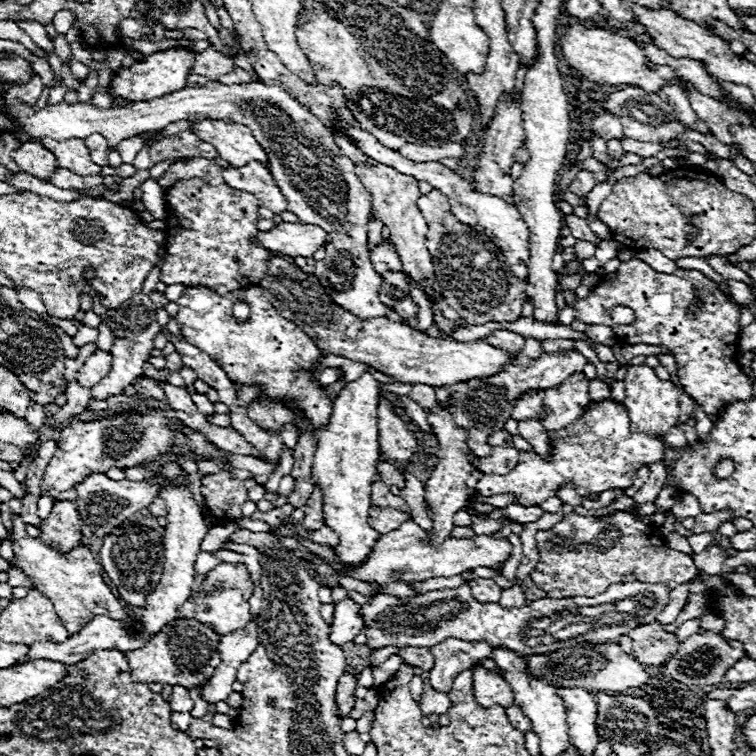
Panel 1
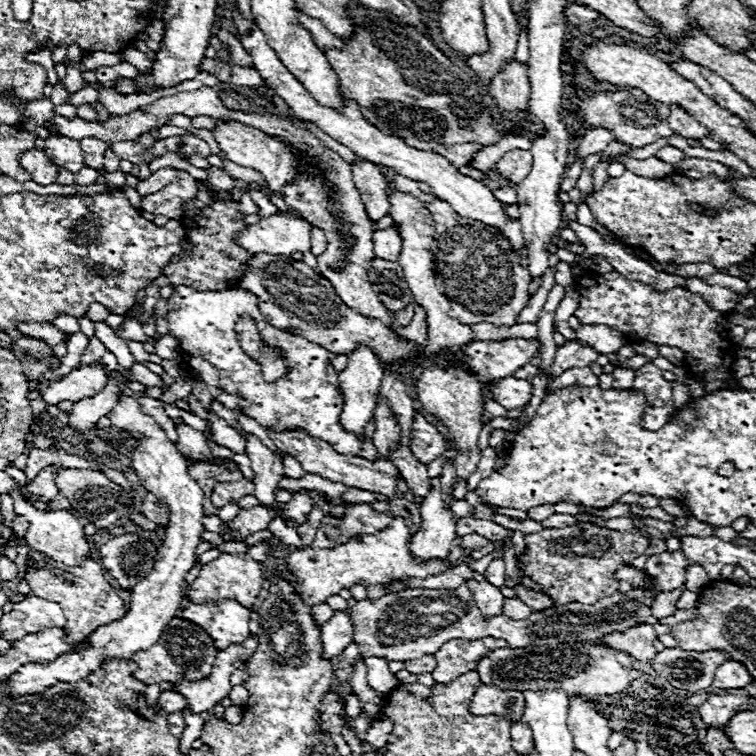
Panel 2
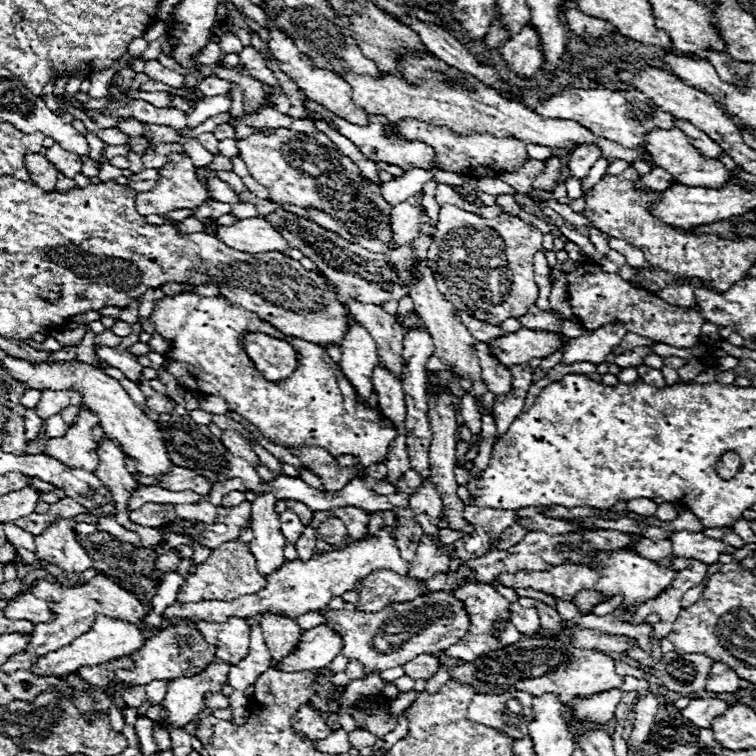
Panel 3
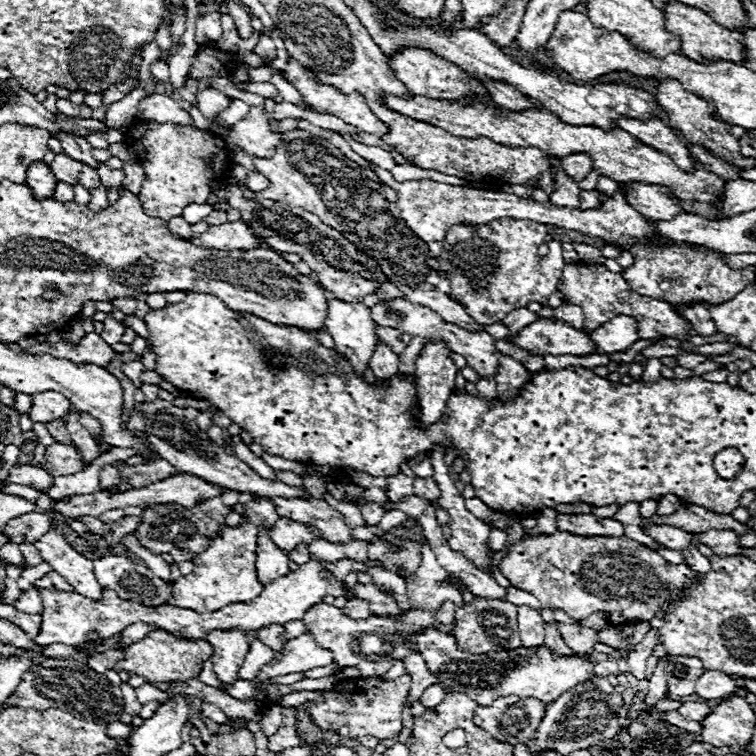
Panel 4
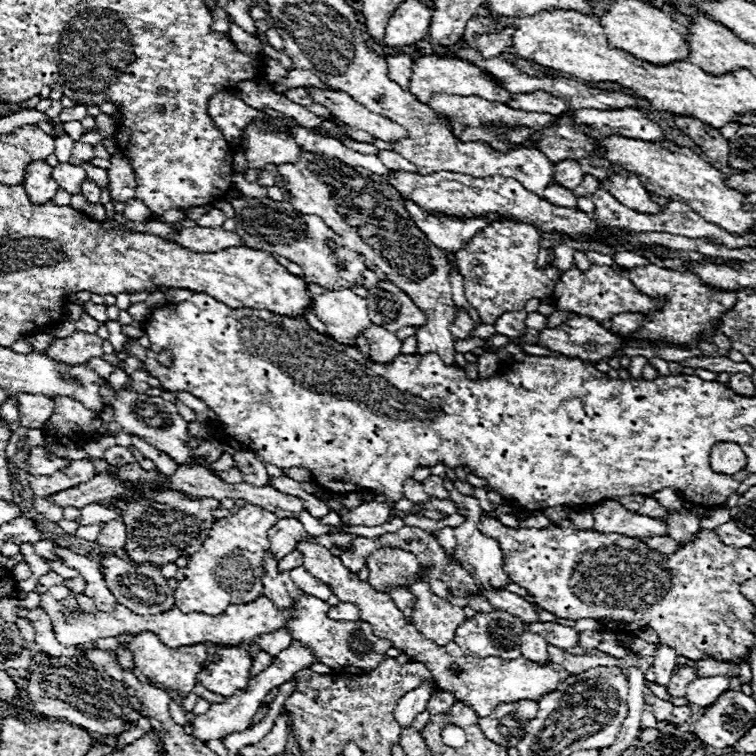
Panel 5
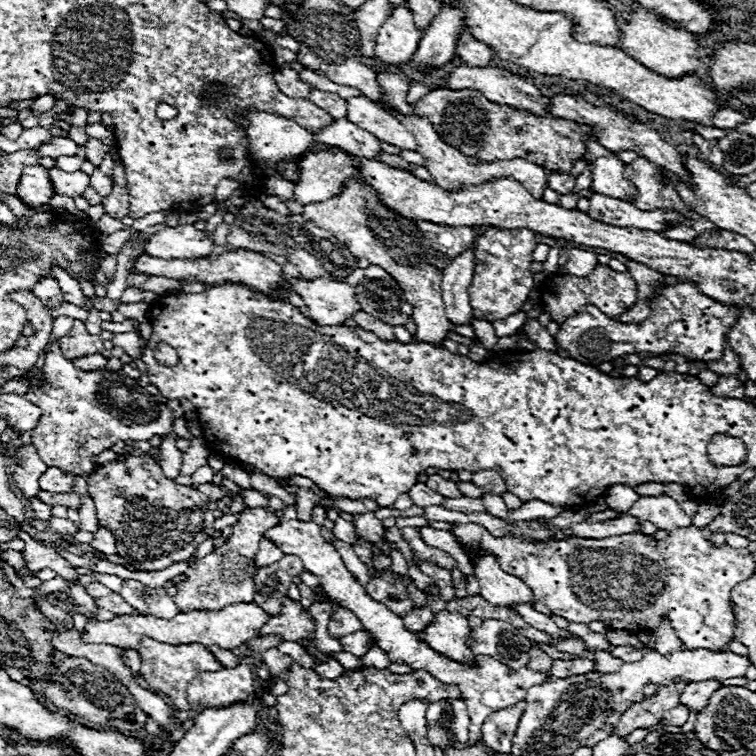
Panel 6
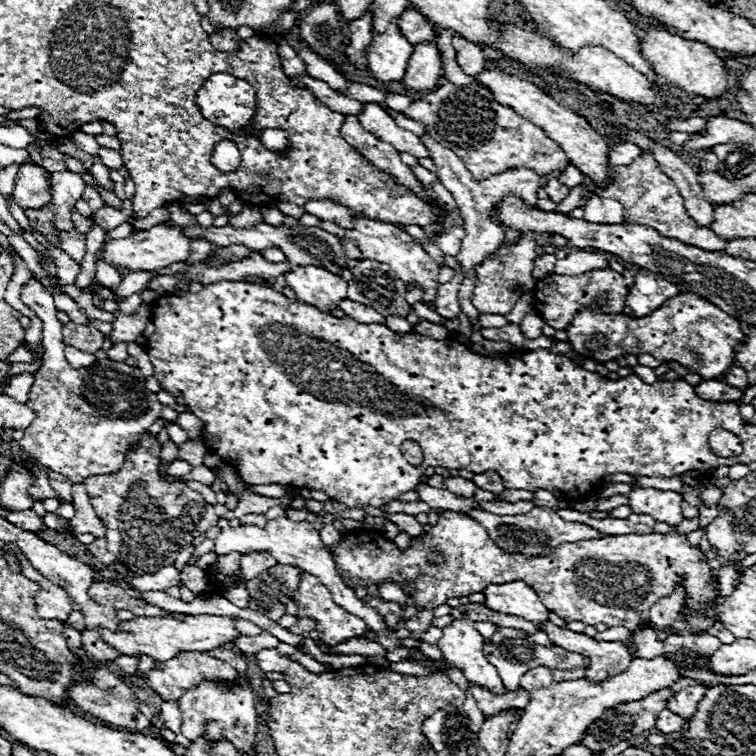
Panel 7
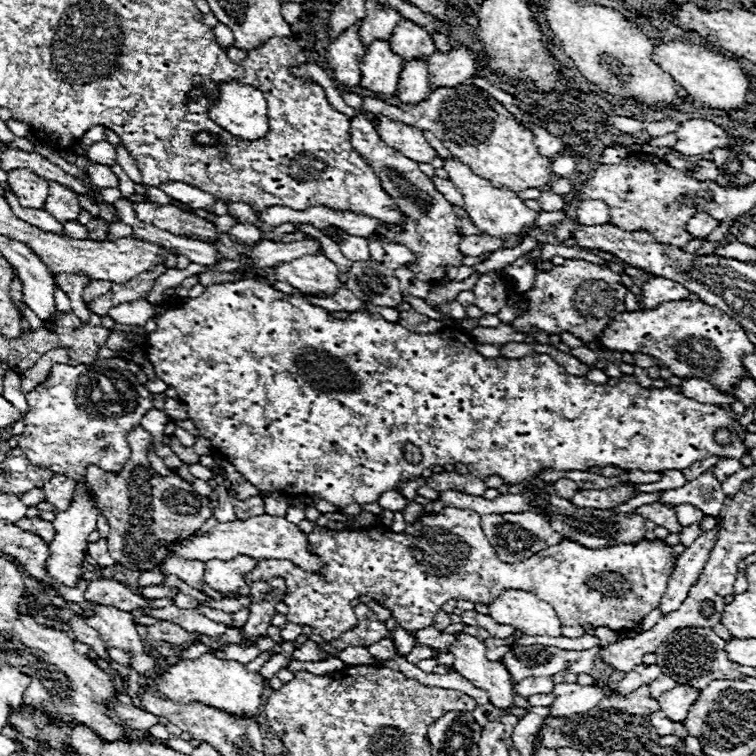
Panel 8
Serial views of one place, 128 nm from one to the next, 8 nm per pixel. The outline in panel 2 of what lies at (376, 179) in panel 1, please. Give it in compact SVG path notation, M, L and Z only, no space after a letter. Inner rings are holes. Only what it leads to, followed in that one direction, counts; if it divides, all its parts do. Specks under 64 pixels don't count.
M394 192L390 196L390 216L394 220L394 224L398 224L398 232L402 232L402 256L398 258L398 264L402 266L404 272L404 280L414 296L414 304L424 306L426 310L426 320L428 320L428 340L426 340L426 348L424 352L436 352L442 346L454 348L454 346L464 346L468 342L474 340L474 332L470 326L464 326L462 322L458 322L456 318L450 316L450 300L448 296L440 294L440 290L436 288L436 276L434 276L434 254L432 248L436 246L436 240L432 238L434 234L434 222L430 212L424 208L424 204L406 192Z

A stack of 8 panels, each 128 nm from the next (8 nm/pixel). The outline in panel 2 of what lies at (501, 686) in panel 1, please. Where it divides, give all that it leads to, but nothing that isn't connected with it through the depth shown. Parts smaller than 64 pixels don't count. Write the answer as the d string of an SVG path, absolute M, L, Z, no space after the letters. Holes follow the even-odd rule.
M480 684L472 696L470 710L476 716L504 714L504 718L520 720L524 708L524 696L518 690L502 690L494 684Z

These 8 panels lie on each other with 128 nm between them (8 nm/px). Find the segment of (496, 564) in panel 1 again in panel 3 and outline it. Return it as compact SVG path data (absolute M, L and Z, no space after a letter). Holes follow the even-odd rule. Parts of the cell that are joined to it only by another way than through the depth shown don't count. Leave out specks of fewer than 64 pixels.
M380 528L374 536L366 534L362 540L348 544L346 548L332 550L332 552L316 552L310 560L284 560L282 568L278 572L272 572L266 576L266 588L258 592L258 596L242 596L242 600L230 600L230 602L198 602L198 604L178 604L174 602L164 610L166 618L176 620L190 620L192 616L200 620L210 622L224 622L230 616L238 618L252 618L262 612L274 612L274 614L286 614L286 616L302 616L310 610L318 610L328 606L330 598L342 596L348 590L356 588L356 580L364 580L374 570L392 570L398 574L408 572L408 562L400 558L396 540L390 532L390 528Z

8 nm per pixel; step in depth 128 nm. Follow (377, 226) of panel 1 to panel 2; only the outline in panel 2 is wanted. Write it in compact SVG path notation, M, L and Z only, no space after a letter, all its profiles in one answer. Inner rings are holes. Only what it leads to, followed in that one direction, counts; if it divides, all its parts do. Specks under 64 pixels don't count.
M358 160L352 164L352 174L354 174L354 184L360 192L360 198L366 206L368 218L372 222L372 226L388 214L390 202L386 198L386 180L384 176L378 172L378 168L368 162L368 160Z

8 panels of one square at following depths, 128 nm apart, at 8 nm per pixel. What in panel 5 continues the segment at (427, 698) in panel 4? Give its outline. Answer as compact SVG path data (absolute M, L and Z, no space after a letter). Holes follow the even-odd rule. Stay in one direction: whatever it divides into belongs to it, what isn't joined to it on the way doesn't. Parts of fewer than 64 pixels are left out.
M436 692L436 694L432 694L432 698L430 698L430 702L428 702L428 712L430 714L442 714L442 712L446 712L452 704L456 702L456 698L454 698L454 694L450 694L450 692Z

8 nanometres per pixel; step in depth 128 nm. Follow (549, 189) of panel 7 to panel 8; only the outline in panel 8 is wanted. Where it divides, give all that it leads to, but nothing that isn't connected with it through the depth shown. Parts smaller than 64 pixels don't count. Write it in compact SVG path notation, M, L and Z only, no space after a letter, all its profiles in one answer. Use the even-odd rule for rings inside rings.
M542 190L542 196L540 196L538 200L540 200L540 204L542 204L542 210L546 210L546 212L558 210L558 208L562 208L562 206L566 204L566 202L564 202L564 196L554 194L554 192L550 192L550 190Z

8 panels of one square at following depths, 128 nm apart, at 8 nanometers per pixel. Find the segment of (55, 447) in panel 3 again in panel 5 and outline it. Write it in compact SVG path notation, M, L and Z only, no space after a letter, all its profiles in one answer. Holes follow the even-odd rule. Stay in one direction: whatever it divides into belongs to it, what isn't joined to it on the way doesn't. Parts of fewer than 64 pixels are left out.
M40 446L30 448L30 458L26 460L26 470L30 474L42 474L42 476L52 476L54 472L66 468L70 460L54 456L50 450L44 450Z

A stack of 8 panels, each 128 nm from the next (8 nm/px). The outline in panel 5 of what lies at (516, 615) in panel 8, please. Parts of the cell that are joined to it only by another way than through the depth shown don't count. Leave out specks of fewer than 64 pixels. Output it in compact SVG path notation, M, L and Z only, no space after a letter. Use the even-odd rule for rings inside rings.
M446 476L442 478L446 480L446 490L450 492L450 500L454 500L454 504L458 504L458 514L464 516L464 522L460 526L454 528L454 536L456 536L456 550L454 550L454 558L460 560L460 564L472 574L472 578L476 580L478 586L486 586L486 588L502 588L508 582L506 572L502 570L502 550L500 544L490 538L484 536L478 530L478 520L482 520L482 508L478 506L478 500L472 496L464 496L454 488L454 482L448 480Z

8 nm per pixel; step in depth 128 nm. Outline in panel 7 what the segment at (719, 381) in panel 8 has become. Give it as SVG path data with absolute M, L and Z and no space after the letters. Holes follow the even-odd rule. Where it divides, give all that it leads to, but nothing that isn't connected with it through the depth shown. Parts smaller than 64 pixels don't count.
M682 292L666 300L662 308L644 318L632 318L626 314L594 314L590 310L578 312L570 322L570 328L566 328L566 336L568 344L582 358L594 362L604 364L624 354L650 354L656 360L674 360L692 372L698 372L702 378L722 376L734 360L734 346L746 340L736 318L694 292Z

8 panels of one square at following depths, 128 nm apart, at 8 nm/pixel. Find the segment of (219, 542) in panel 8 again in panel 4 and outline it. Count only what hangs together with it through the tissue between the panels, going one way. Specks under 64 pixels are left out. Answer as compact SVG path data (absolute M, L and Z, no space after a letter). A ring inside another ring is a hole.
M356 584L356 598L362 598L362 600L368 600L370 602L370 608L374 614L400 614L402 610L398 608L398 604L388 596L384 594L382 590L376 588L376 584ZM426 630L426 632L418 634L418 636L414 636L410 642L420 646L420 654L426 660L426 666L430 668L430 672L436 674L438 682L446 690L464 692L472 700L476 700L480 706L490 706L498 696L510 696L510 694L534 696L534 698L538 698L542 702L554 702L558 696L562 696L562 692L570 692L578 684L584 684L586 680L592 680L592 676L594 676L594 660L592 660L592 656L588 656L588 654L554 656L546 646L542 646L542 648L522 648L520 646L514 652L490 652L486 656L474 656L474 654L458 650L454 636L442 634L438 630Z

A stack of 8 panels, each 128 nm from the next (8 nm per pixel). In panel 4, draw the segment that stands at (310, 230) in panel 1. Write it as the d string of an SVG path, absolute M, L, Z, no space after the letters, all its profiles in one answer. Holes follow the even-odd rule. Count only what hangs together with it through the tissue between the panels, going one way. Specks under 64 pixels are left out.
M242 220L226 222L222 226L210 226L204 234L194 236L190 240L202 248L214 248L214 250L262 248L262 240L258 240L254 232L250 232L250 226L246 226Z

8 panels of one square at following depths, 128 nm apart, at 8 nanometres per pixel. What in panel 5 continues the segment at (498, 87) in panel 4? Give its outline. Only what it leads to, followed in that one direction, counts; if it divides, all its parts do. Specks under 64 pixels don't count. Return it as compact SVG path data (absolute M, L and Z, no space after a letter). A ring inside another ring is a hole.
M542 90L532 92L532 94L512 94L514 100L510 100L510 108L514 110L524 110L524 112L540 112L540 114L550 114L550 116L560 116L568 110L566 100L558 100Z

